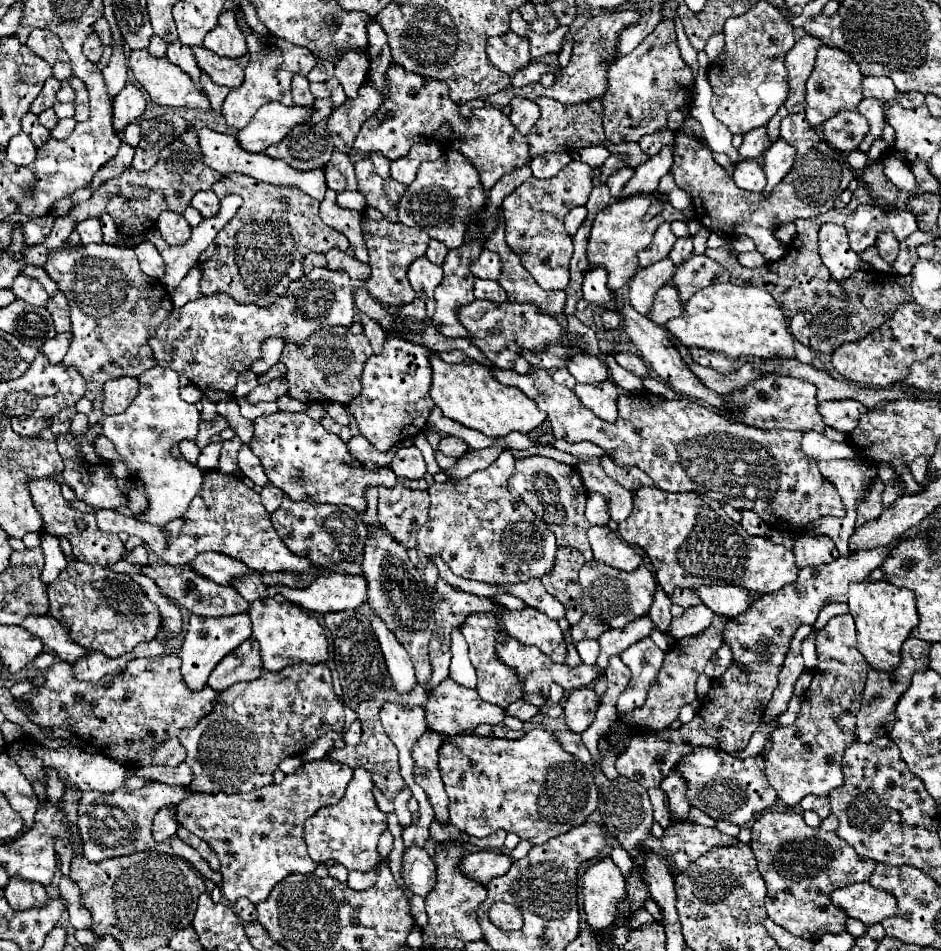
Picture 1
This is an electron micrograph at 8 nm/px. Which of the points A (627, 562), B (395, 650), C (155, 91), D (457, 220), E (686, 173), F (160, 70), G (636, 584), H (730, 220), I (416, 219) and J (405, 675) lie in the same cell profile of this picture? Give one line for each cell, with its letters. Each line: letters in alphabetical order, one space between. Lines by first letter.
A
B J
C F
D I
E H
G

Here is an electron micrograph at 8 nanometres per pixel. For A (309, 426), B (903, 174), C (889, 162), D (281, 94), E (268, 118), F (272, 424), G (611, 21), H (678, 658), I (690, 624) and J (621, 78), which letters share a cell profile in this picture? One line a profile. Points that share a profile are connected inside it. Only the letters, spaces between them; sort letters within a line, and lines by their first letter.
A F
B C
D
E
G
H
I
J

